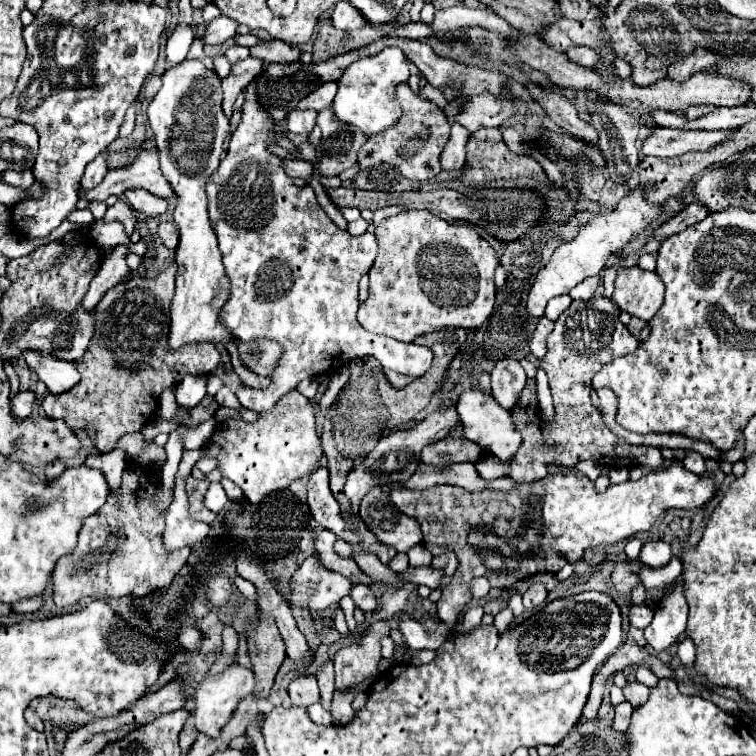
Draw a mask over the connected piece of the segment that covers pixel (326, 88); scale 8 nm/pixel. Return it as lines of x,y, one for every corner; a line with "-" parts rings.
329,81
327,85
321,85
319,89
311,91
309,95
305,95
305,97
303,97
303,101
299,101
295,109
301,109
301,111
305,111
305,109
321,111
321,109
325,109
325,107
333,101
335,93
337,93
337,83

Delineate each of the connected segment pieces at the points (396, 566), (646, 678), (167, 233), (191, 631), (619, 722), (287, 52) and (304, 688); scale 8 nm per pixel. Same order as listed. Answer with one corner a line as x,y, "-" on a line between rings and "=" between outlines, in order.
397,553
389,563
387,567
395,573
403,573
407,567
409,567
409,561
407,561
407,553
=
639,667
639,669
635,671
635,677
637,677
639,683
643,683
643,685
647,685
647,687
655,687
657,681
659,681
659,679
651,673
649,667
=
171,221
161,223
159,229
157,229
157,233
159,233
159,237
163,239
163,243
167,245
167,248
171,252
175,252
179,243
179,231
177,225
171,223
=
181,625
179,635
177,635
177,645
185,651
193,651
199,645
201,637
203,633
195,625
=
627,701
615,707
615,717
613,717
613,725
611,725
613,731
623,733
623,731
627,729
629,719
631,719
631,711
633,711
633,707
631,707
631,703
627,703
=
263,41
255,47
251,47
251,57
259,57
265,63
271,63
271,61
295,63
301,57
301,49
291,43
283,43
283,41
271,41
267,47
267,41
=
313,675
291,681
287,691
289,691
291,703
299,705
299,707
309,707
319,701
319,687
317,687
317,679

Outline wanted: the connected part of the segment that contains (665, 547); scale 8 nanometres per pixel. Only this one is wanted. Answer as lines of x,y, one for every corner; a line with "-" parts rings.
655,541
655,543
645,543
639,557
641,557
641,563
649,567
663,567
673,557
673,553
671,553
669,543

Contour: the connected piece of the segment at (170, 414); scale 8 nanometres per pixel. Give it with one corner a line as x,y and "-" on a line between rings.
165,389
161,397
161,417
165,421
175,421
177,417
177,403
175,403
175,389

